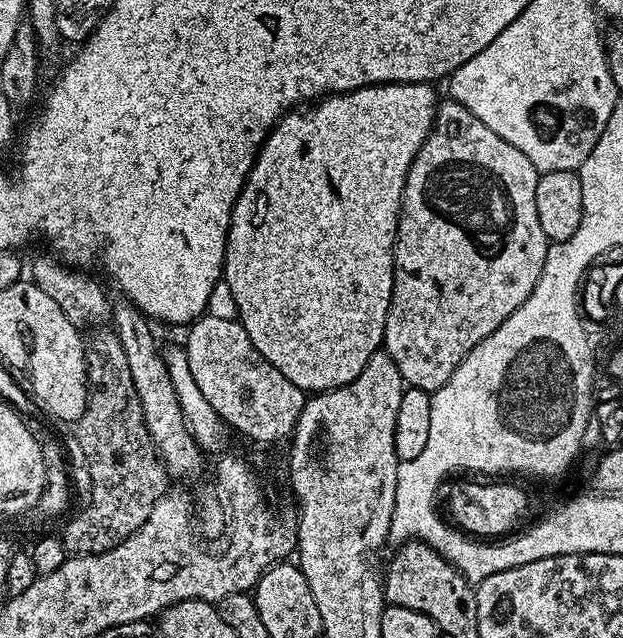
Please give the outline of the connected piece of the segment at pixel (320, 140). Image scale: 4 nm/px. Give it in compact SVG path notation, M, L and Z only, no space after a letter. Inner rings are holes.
M394 82L383 86L364 86L361 90L351 90L349 94L333 94L317 101L313 110L308 110L305 114L296 114L300 112L289 112L276 123L276 126L268 133L268 139L264 141L264 147L256 156L256 162L252 166L252 171L248 173L248 180L244 184L243 192L238 196L236 207L232 210L232 227L228 230L228 239L226 240L226 252L224 253L224 272L222 281L230 284L230 292L234 292L234 304L238 304L238 321L246 328L254 348L267 362L290 384L305 392L323 392L325 390L337 390L346 384L353 382L360 373L366 368L366 364L381 349L384 340L384 329L386 328L386 316L390 308L392 299L392 250L396 247L396 229L400 223L400 202L404 199L404 185L409 168L412 167L412 161L416 159L416 153L422 148L422 144L428 139L428 134L432 131L432 119L434 117L434 101L432 102L433 87L427 82Z

